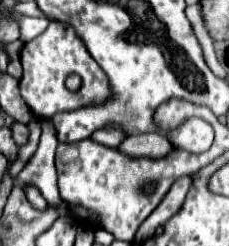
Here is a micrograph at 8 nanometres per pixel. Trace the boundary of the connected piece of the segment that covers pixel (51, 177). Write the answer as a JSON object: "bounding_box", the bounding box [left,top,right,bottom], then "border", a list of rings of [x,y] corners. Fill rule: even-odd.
{"bounding_box":[17,120,61,205],"border":[[[49,120],[43,122],[41,140],[37,146],[35,156],[23,166],[17,182],[21,186],[35,186],[43,194],[43,198],[50,205],[61,202],[58,191],[58,174],[55,165],[55,148],[57,148],[57,132],[53,130],[53,124]]]}

